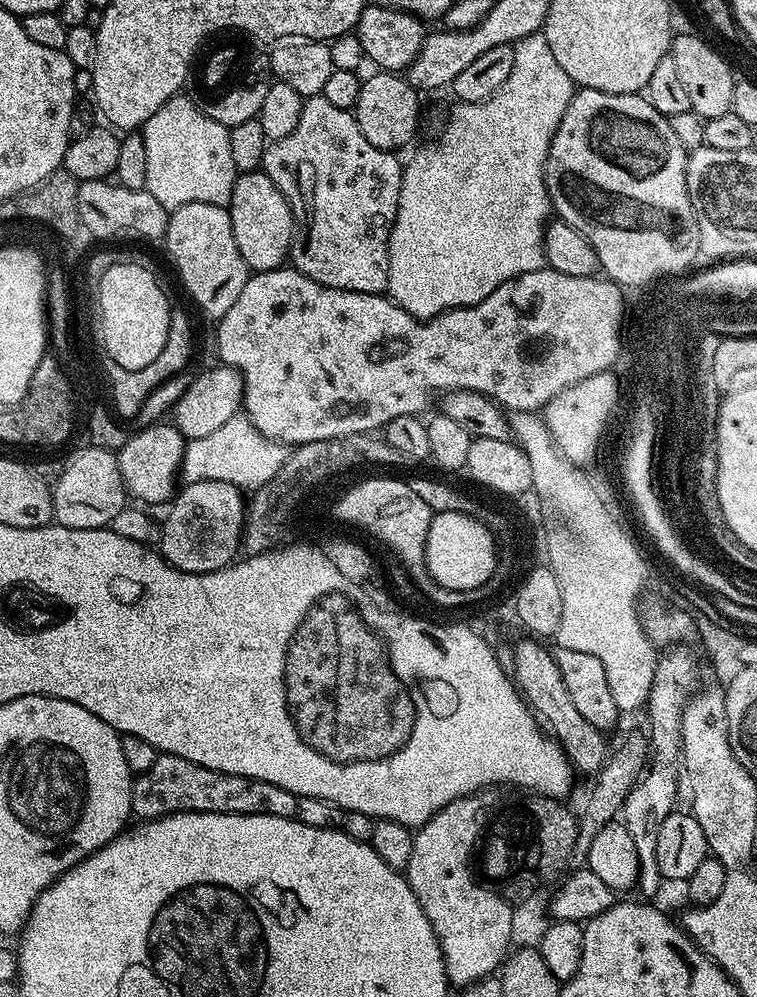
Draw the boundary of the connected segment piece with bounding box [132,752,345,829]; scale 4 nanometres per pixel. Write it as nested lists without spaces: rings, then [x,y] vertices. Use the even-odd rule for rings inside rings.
[[[165,752],[157,755],[150,770],[139,773],[132,782],[132,816],[137,821],[156,820],[175,812],[209,812],[210,814],[270,814],[274,818],[290,818],[302,822],[302,826],[339,829],[344,822],[345,811],[322,798],[310,798],[306,794],[290,794],[274,782],[262,782],[258,778],[246,778],[242,774],[226,774],[186,762]]]

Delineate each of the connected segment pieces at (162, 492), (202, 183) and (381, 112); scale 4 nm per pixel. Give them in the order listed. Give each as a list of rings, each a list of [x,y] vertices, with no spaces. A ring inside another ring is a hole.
[[[171,422],[165,424],[152,424],[141,432],[132,432],[128,440],[116,453],[118,470],[124,483],[124,491],[133,501],[141,505],[148,504],[167,505],[178,491],[178,483],[181,479],[180,463],[184,457],[184,435],[176,429]]]
[[[177,94],[172,99],[167,100],[155,114],[142,126],[144,132],[144,181],[143,187],[150,194],[154,194],[154,198],[158,198],[158,202],[162,202],[162,206],[169,210],[175,210],[186,206],[190,202],[206,202],[207,204],[227,205],[230,194],[234,188],[234,182],[237,178],[236,167],[234,166],[234,157],[230,155],[230,130],[226,126],[222,126],[218,122],[214,122],[214,118],[210,118],[207,111],[203,107],[196,108],[196,104],[192,100],[187,100],[184,94]]]
[[[383,70],[373,71],[373,76],[361,79],[358,90],[358,102],[354,115],[358,122],[358,130],[378,150],[399,153],[416,136],[416,127],[420,124],[421,93],[403,75]]]

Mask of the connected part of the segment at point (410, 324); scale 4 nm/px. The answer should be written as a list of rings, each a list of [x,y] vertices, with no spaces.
[[[281,266],[274,270],[266,270],[265,272],[252,272],[251,275],[249,275],[246,286],[242,286],[242,294],[238,294],[238,299],[234,301],[234,306],[230,306],[230,310],[226,310],[226,314],[219,317],[217,324],[220,325],[216,328],[216,352],[220,355],[220,358],[218,358],[219,363],[226,367],[232,367],[234,370],[240,372],[241,378],[244,380],[244,403],[242,408],[248,417],[248,421],[251,422],[268,440],[275,441],[276,443],[285,446],[297,446],[299,444],[316,442],[319,439],[342,438],[346,435],[358,435],[360,433],[375,433],[377,430],[383,429],[384,425],[390,422],[390,418],[398,418],[399,416],[420,416],[421,414],[424,414],[424,411],[426,411],[431,404],[433,407],[437,397],[445,392],[474,390],[478,394],[489,396],[494,403],[499,405],[500,408],[507,410],[509,413],[540,412],[544,405],[550,402],[550,398],[554,398],[559,392],[566,390],[572,384],[582,382],[582,378],[590,378],[599,372],[609,371],[609,361],[616,356],[617,320],[619,320],[625,312],[626,297],[625,293],[622,291],[621,285],[613,283],[613,281],[608,278],[597,278],[596,276],[567,276],[566,274],[562,274],[558,270],[554,270],[547,266],[534,270],[530,274],[522,274],[521,276],[514,277],[512,280],[502,282],[502,286],[498,286],[498,290],[494,290],[494,294],[482,298],[482,302],[478,302],[474,306],[470,306],[469,308],[450,308],[446,312],[440,312],[438,315],[432,316],[429,320],[419,320],[416,316],[411,316],[405,308],[401,308],[395,300],[389,298],[387,295],[374,292],[343,292],[337,288],[322,286],[322,282],[314,282],[314,278],[306,278],[306,274],[297,272],[296,269],[291,266]]]

